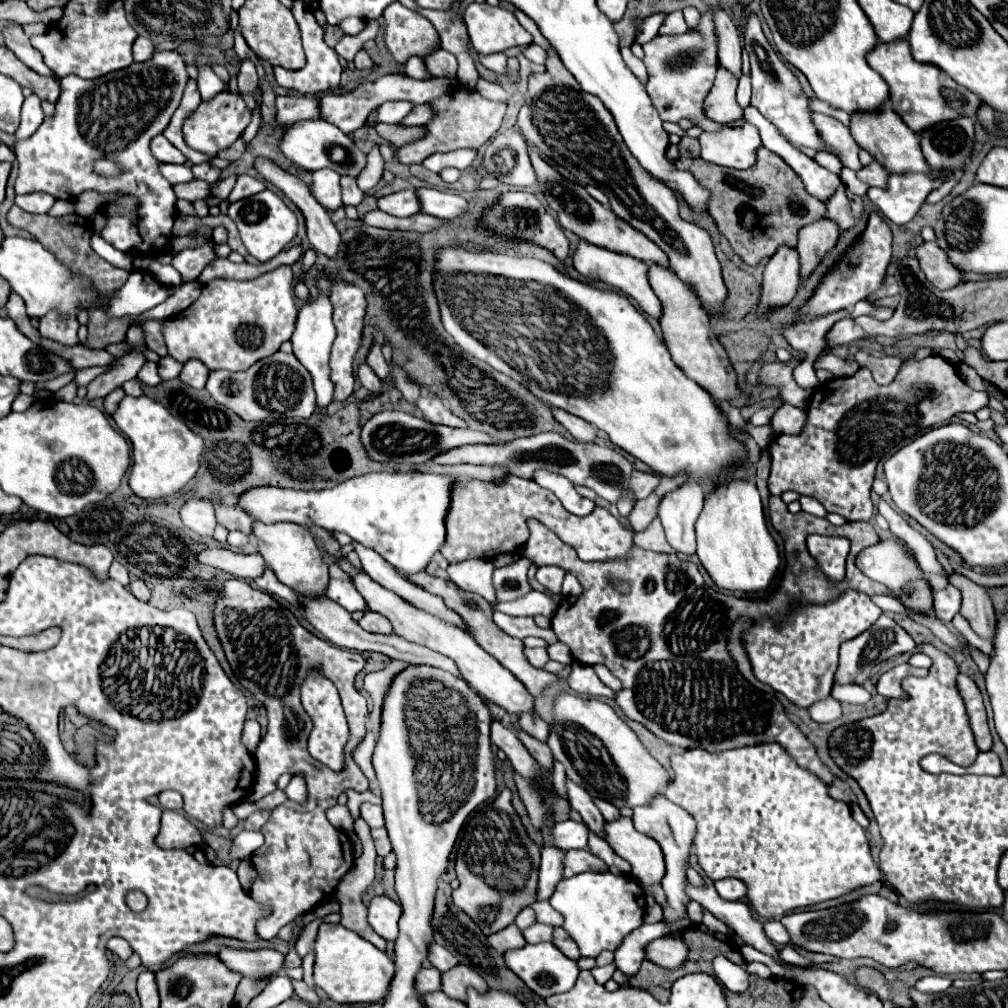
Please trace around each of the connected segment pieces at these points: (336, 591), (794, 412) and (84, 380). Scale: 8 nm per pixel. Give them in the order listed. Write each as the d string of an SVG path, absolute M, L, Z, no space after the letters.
M330 578L326 592L324 592L330 600L334 600L336 604L340 604L342 608L346 608L348 612L356 612L356 610L366 610L364 608L364 600L360 600L360 594L356 592L354 584L350 580L340 580L340 578Z
M782 404L782 408L778 408L778 412L772 418L774 434L798 434L804 424L806 412L792 404Z
M96 366L78 370L76 371L74 381L78 387L80 386L86 387L97 376L105 372L108 372L108 368L110 368L110 366L104 367Z

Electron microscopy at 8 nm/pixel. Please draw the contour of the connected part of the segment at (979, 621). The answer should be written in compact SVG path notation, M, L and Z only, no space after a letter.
M950 574L948 578L952 584L956 584L956 588L962 590L962 608L960 614L968 620L970 628L986 638L992 640L994 636L994 608L992 608L992 600L986 592L984 586L974 584L970 578L962 576L962 574Z

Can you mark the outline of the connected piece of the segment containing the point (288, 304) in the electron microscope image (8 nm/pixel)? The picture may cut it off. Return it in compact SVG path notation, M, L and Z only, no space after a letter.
M280 266L268 274L262 274L256 280L240 282L240 280L228 280L228 278L214 278L212 282L204 284L202 294L196 302L192 302L184 312L178 316L172 316L162 322L162 334L168 348L168 354L180 362L186 364L188 360L196 358L200 360L208 370L230 370L240 372L250 368L262 358L272 356L278 352L280 344L290 340L292 328L296 322L296 304L294 304L294 274L290 266Z

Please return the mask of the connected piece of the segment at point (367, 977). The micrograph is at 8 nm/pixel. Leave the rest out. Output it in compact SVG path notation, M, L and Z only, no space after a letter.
M322 924L314 944L314 984L338 1004L374 1004L384 1000L394 978L394 962L374 944L364 942L342 924Z

